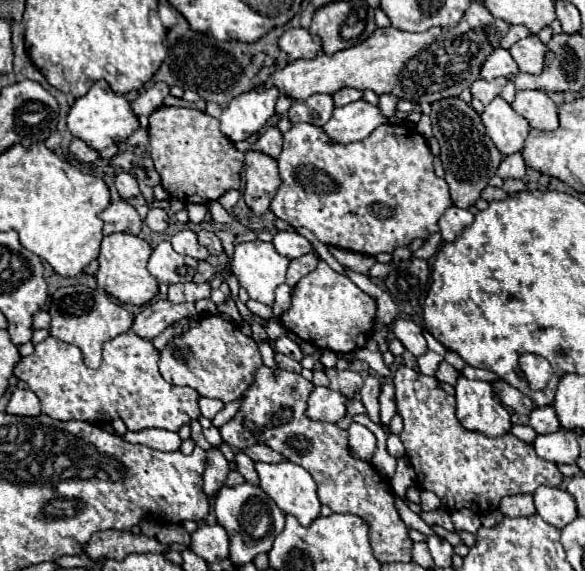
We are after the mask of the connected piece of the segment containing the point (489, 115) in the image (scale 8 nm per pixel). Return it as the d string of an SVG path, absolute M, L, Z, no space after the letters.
M497 96L491 104L485 106L481 122L487 136L503 156L521 152L523 140L529 134L529 124L527 120L523 120L523 116L515 116L515 112L511 112L511 106L503 98Z

